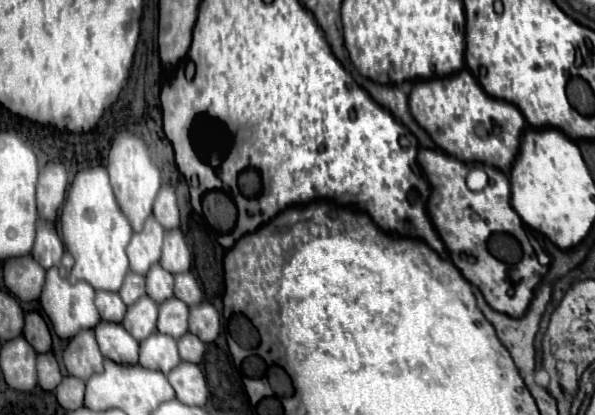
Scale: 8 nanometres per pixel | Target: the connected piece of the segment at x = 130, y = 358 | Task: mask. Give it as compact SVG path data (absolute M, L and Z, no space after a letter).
M100 322L94 328L94 334L106 358L112 358L116 364L138 364L140 344L122 328L122 324Z

